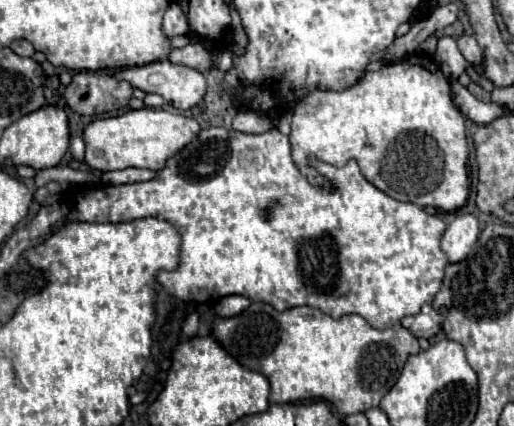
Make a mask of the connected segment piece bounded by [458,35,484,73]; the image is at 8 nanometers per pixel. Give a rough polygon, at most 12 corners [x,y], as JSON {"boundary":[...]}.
{"boundary":[[462,35],[458,47],[466,61],[482,73],[482,49],[472,35]]}

